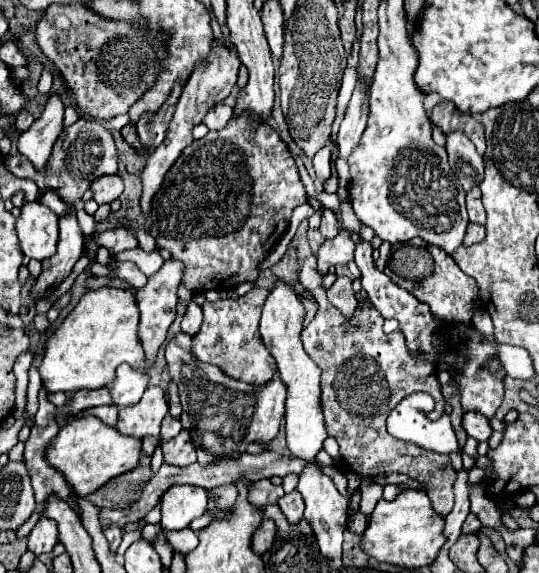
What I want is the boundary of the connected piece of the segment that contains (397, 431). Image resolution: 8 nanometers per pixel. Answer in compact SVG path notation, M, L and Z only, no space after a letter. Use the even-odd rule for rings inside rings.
M417 392L405 397L387 417L387 431L395 439L401 439L401 441L407 441L407 443L411 441L411 443L415 443L417 447L423 447L423 449L431 449L431 451L437 451L437 453L461 453L457 439L455 439L455 433L453 433L453 427L451 427L451 421L449 421L449 415L443 413L437 421L428 419L428 414L434 406L433 398L427 393Z

